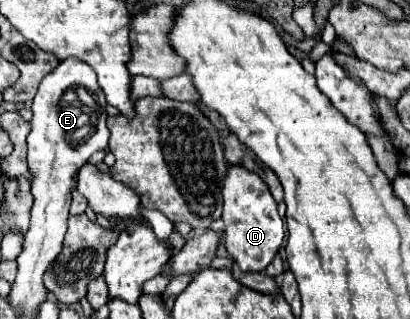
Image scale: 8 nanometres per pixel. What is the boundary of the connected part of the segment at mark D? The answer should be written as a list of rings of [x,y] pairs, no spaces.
[[[230,165],[222,195],[224,195],[224,213],[222,213],[224,245],[228,249],[228,255],[240,265],[242,271],[248,273],[264,271],[284,241],[284,223],[278,215],[276,201],[270,195],[268,185],[256,173],[246,171],[244,167]]]

